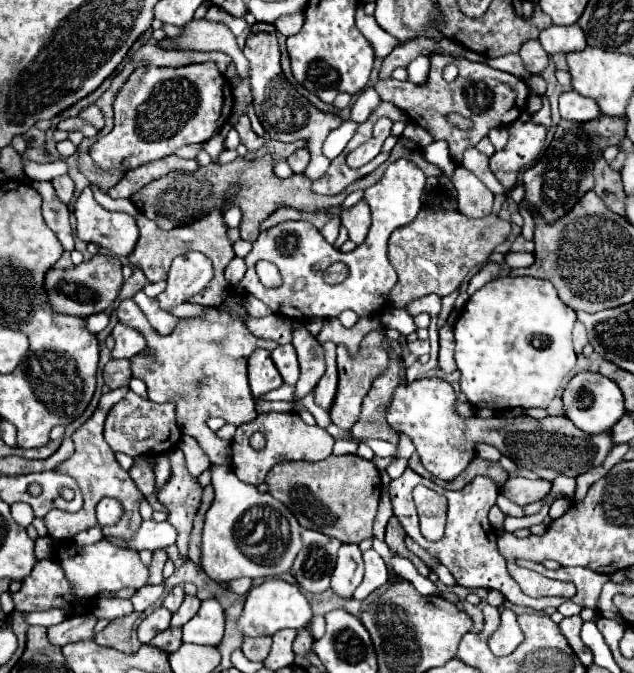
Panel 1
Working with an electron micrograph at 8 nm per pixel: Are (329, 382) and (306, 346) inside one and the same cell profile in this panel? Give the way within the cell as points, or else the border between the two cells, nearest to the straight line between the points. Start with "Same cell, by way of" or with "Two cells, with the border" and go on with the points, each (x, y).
Two cells, with the border (314, 391), (315, 387), (318, 385), (318, 382), (320, 381), (320, 378), (322, 378), (324, 372), (326, 371), (324, 349), (322, 348), (321, 343)

